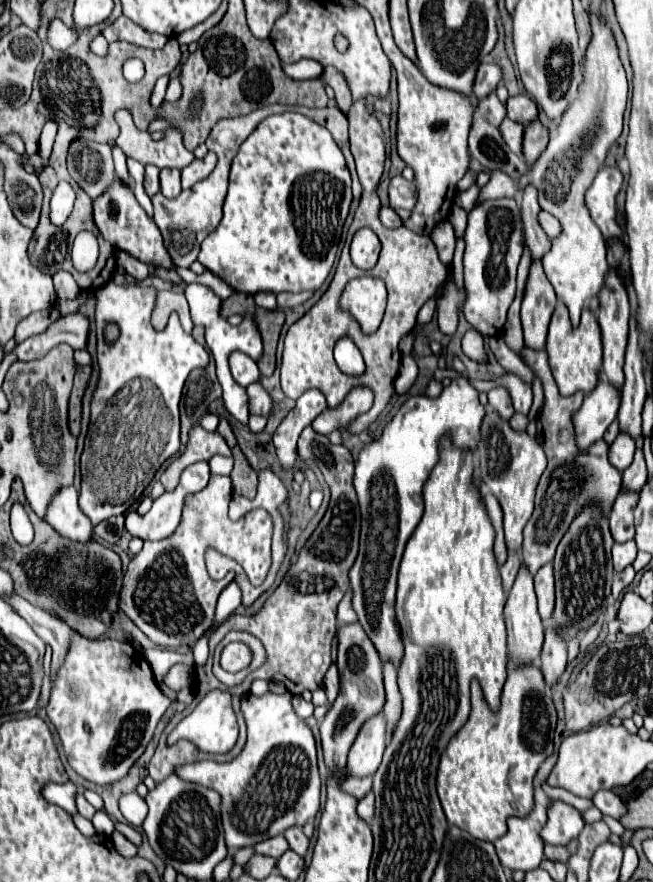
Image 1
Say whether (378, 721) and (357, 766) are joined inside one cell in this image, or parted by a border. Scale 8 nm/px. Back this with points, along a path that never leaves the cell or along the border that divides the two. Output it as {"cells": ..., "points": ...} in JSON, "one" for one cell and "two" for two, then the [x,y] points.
{"cells":"one","points":[[370,746]]}

